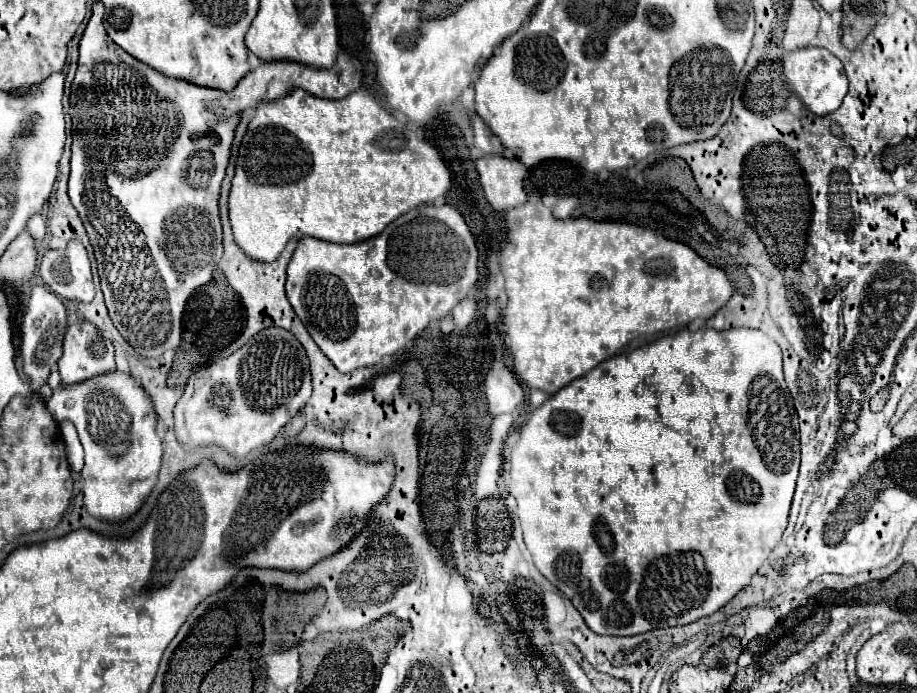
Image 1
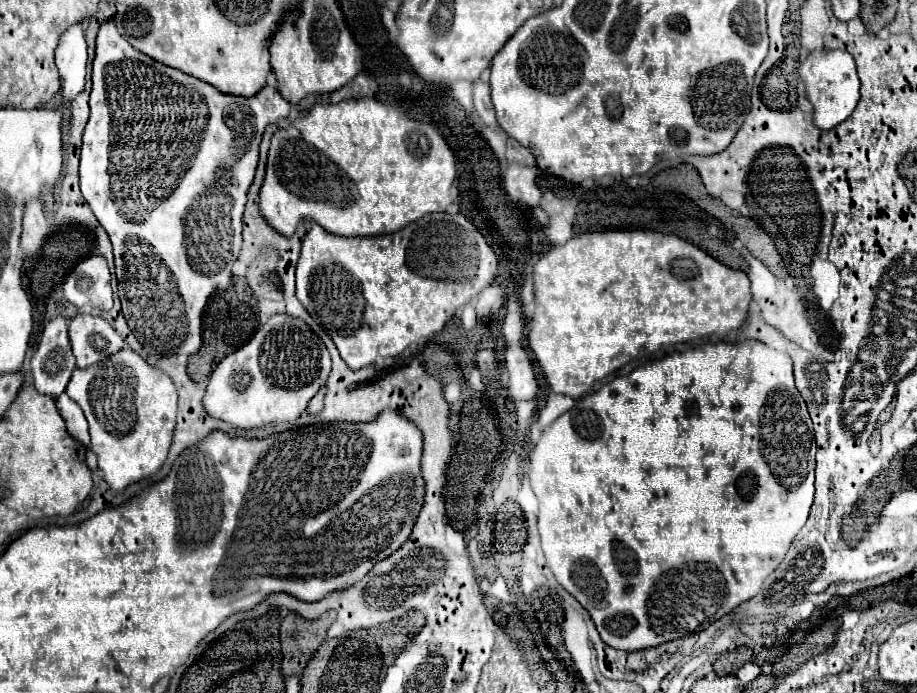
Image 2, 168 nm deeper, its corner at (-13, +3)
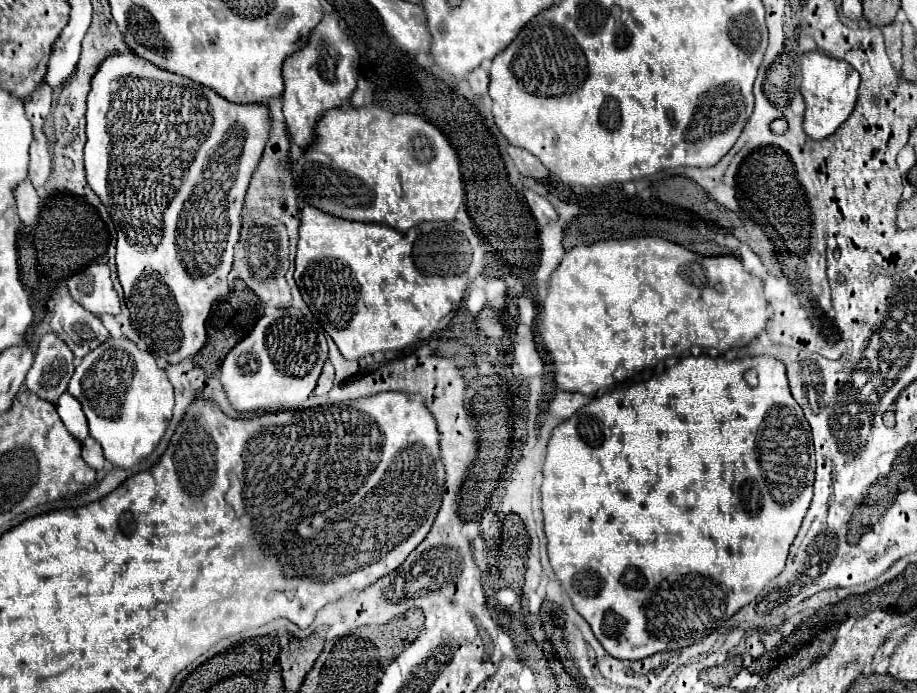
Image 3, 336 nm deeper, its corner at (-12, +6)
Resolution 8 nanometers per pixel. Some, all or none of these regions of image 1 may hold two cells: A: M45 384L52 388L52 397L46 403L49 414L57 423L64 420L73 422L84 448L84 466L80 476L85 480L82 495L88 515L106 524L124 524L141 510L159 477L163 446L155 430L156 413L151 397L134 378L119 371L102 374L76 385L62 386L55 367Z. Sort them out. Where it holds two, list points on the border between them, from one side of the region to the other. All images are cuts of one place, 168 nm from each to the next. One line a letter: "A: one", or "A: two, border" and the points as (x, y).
A: one

